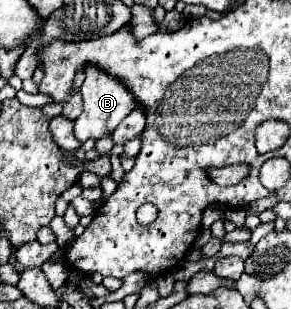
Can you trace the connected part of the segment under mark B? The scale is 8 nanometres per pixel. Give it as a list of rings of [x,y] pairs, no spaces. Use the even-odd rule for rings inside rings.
[[[86,67],[84,69],[86,73],[86,79],[80,87],[80,93],[82,93],[82,99],[84,99],[84,111],[82,115],[74,121],[74,137],[84,143],[88,139],[102,139],[102,137],[108,137],[120,123],[124,117],[130,115],[130,111],[136,109],[136,101],[134,97],[128,93],[128,89],[114,77],[94,69],[94,67]]]

